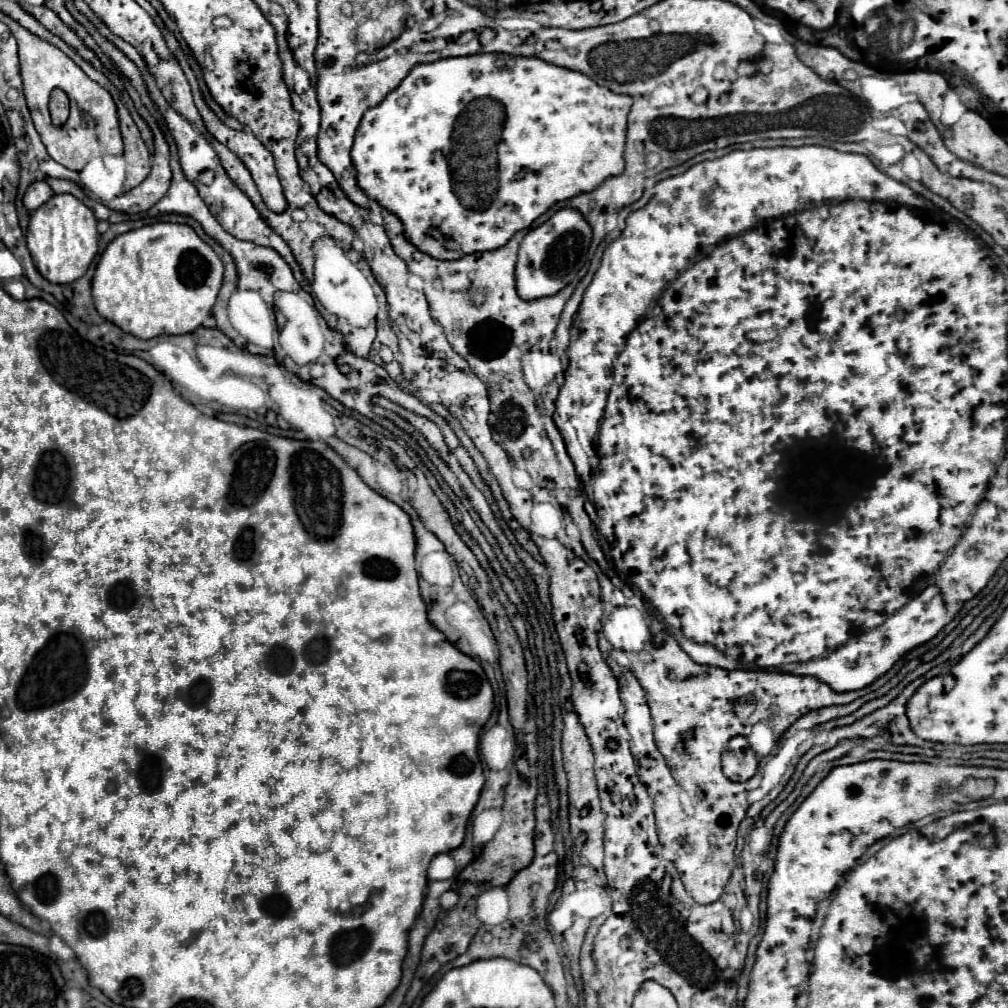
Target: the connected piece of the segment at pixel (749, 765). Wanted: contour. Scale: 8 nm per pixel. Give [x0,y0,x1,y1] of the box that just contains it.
[723,737,759,781]

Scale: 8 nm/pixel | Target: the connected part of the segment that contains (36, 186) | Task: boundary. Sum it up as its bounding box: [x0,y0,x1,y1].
[23,181,53,211]

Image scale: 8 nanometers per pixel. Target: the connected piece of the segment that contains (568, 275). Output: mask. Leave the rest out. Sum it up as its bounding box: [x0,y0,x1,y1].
[515,209,591,301]

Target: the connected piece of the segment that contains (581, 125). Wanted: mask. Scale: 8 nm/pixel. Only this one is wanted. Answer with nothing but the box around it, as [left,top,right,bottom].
[351,53,633,261]

